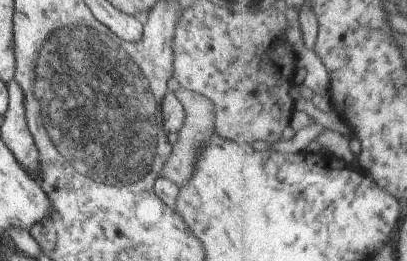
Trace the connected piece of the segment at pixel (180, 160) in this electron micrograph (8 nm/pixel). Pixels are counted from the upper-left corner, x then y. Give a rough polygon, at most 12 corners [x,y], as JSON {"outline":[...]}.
{"outline":[[177,89],[185,116],[160,177],[184,185],[215,133],[211,101]]}

